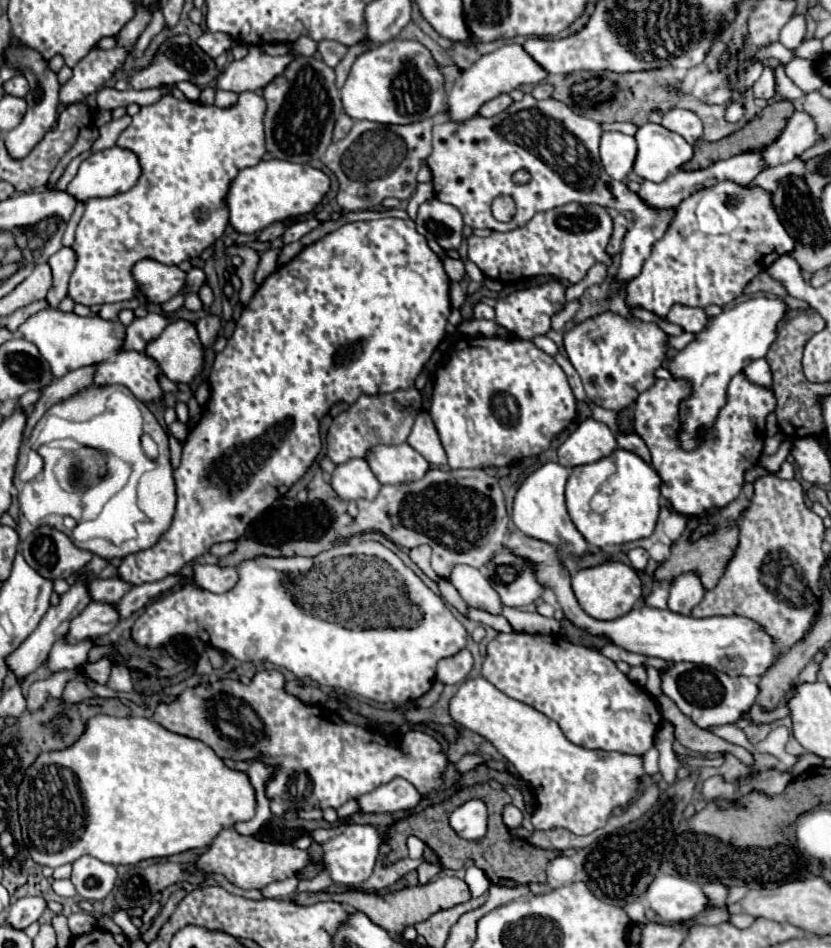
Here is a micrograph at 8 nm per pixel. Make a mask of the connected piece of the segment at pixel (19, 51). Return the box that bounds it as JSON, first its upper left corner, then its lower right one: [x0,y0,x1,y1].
[3,36,59,158]

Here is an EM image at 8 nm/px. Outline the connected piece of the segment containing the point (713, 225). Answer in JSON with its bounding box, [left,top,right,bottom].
[625,182,793,316]

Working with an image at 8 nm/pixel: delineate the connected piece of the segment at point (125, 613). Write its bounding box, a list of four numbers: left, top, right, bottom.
[115,576,181,620]

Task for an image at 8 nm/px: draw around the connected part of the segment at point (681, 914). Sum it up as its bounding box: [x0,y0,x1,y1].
[643,876,707,920]

